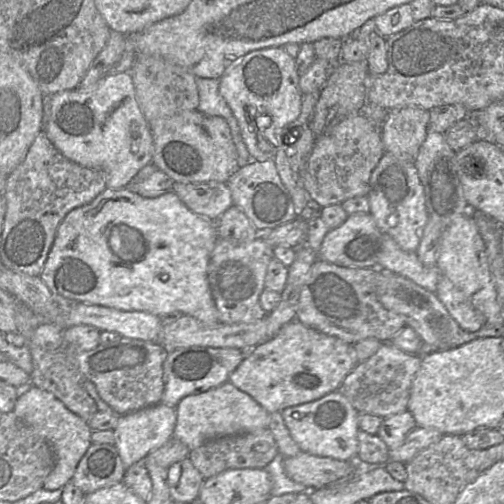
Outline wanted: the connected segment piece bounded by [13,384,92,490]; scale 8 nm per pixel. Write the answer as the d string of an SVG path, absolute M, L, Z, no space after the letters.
M33 384L26 393L17 397L13 411L44 438L53 450L55 465L45 479L43 487L46 490L62 489L71 481L79 461L92 444L90 426L80 416L70 411L52 393Z

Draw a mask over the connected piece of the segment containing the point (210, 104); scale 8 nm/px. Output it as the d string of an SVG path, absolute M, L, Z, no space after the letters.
M197 77L195 82L199 93L197 111L209 116L219 116L227 122L236 148L239 169L247 166L252 160L242 140L238 122L219 92L219 80Z

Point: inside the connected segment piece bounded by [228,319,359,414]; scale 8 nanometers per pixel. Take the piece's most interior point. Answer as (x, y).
(298, 365)

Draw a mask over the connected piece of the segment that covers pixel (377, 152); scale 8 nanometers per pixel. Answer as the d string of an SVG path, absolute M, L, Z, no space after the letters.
M363 113L348 116L319 136L309 154L303 168L303 186L309 198L326 207L367 196L371 174L385 152L379 126Z

